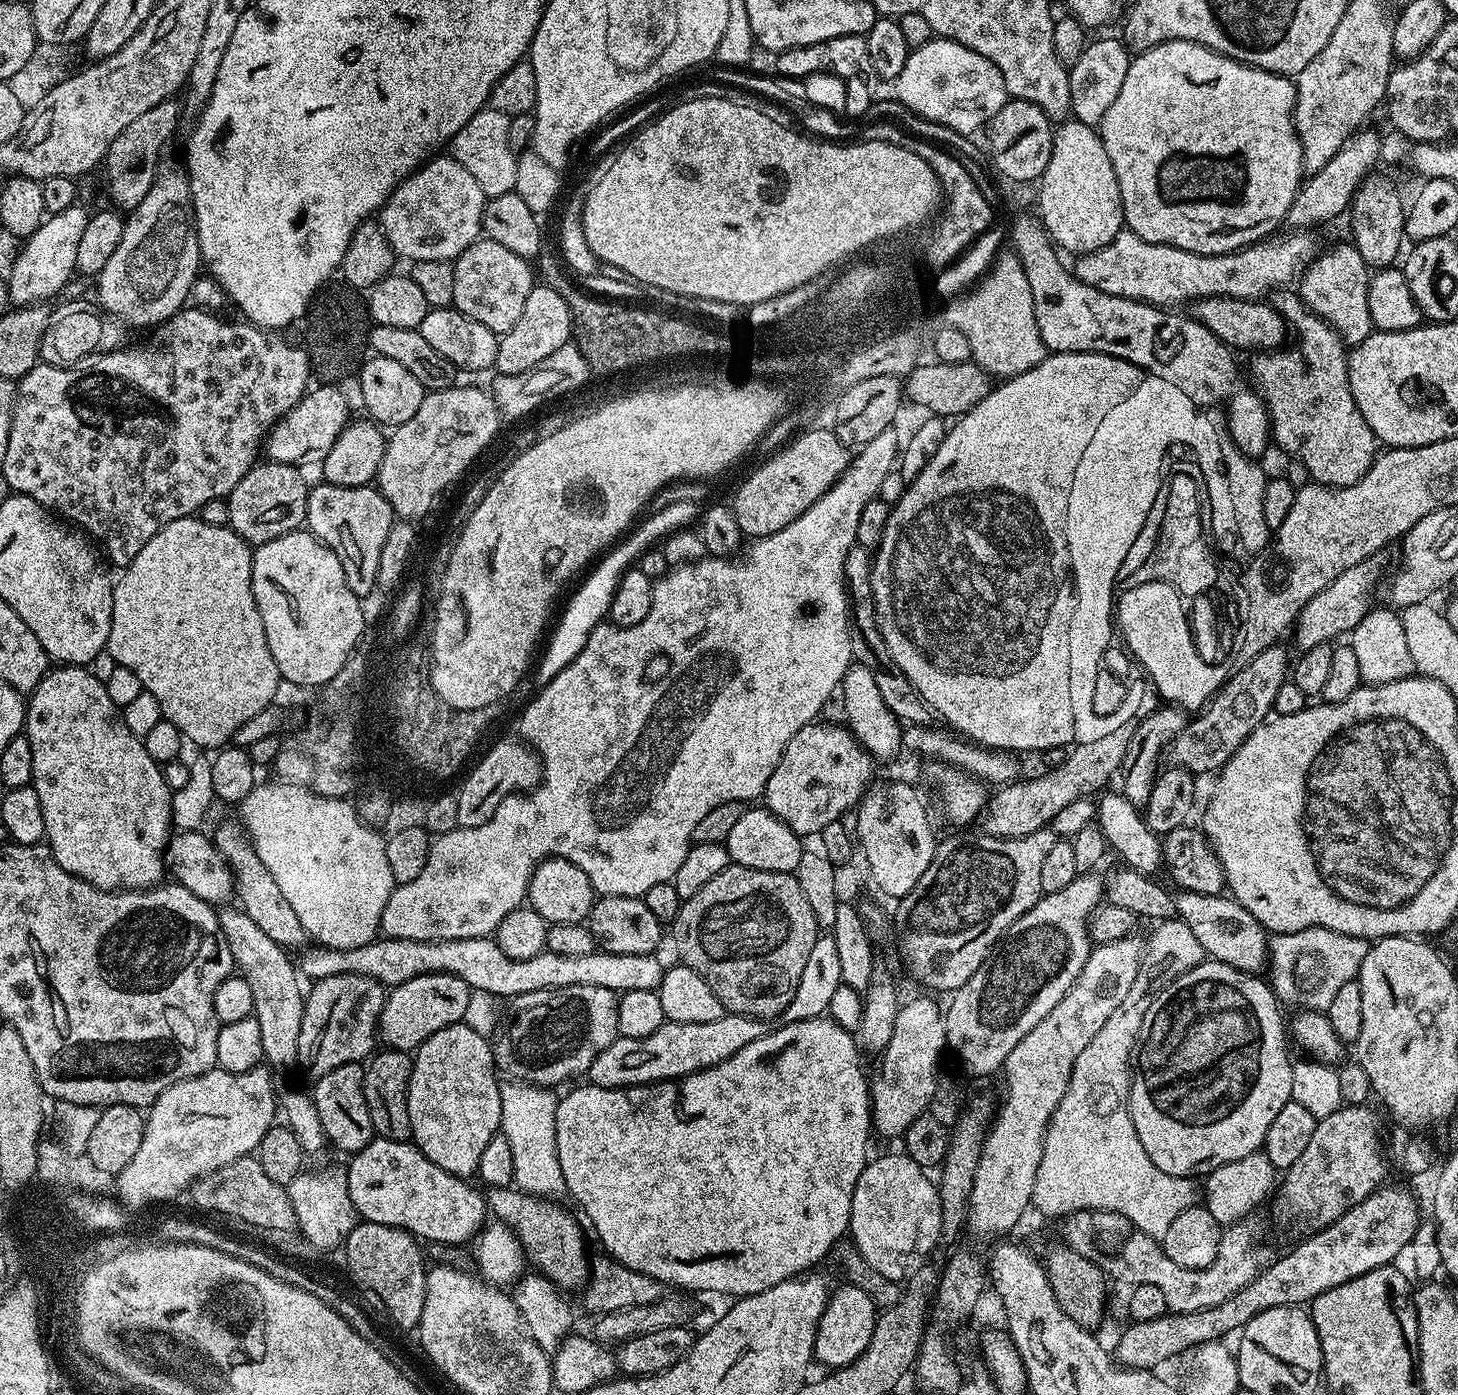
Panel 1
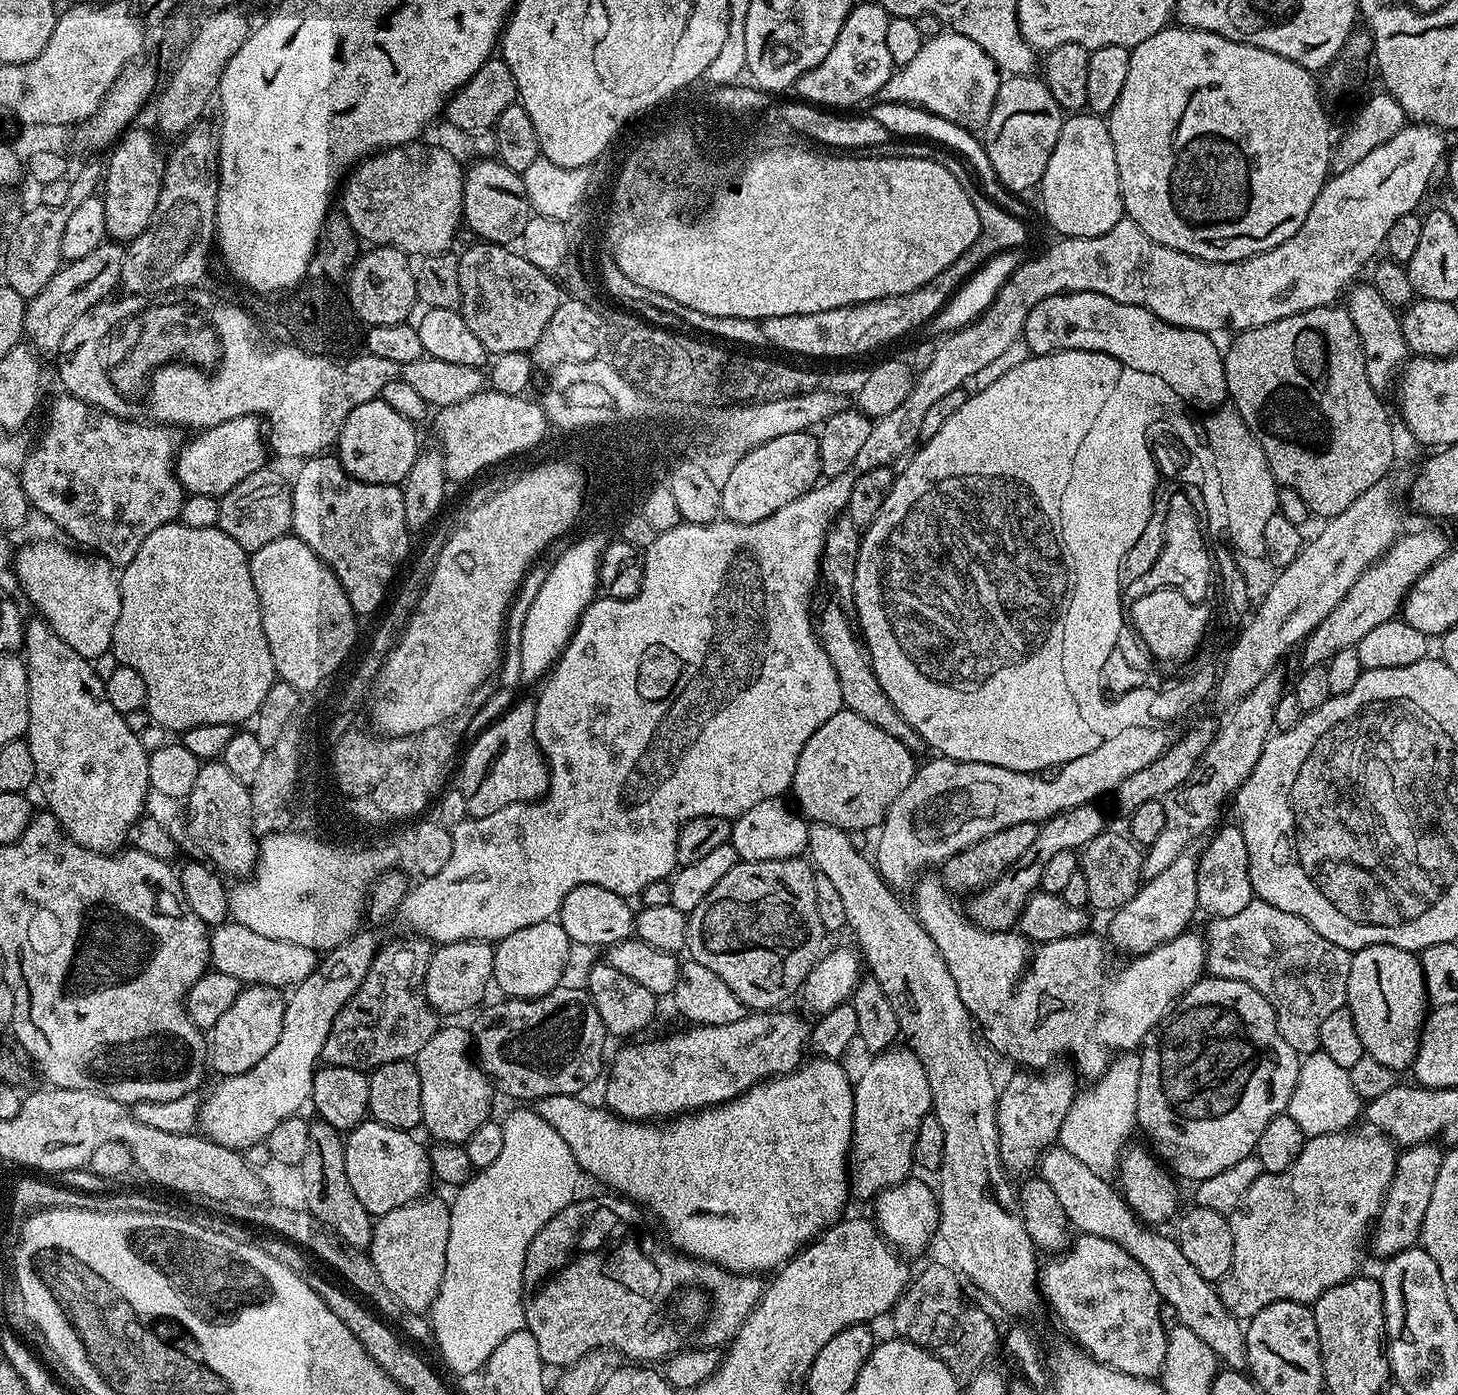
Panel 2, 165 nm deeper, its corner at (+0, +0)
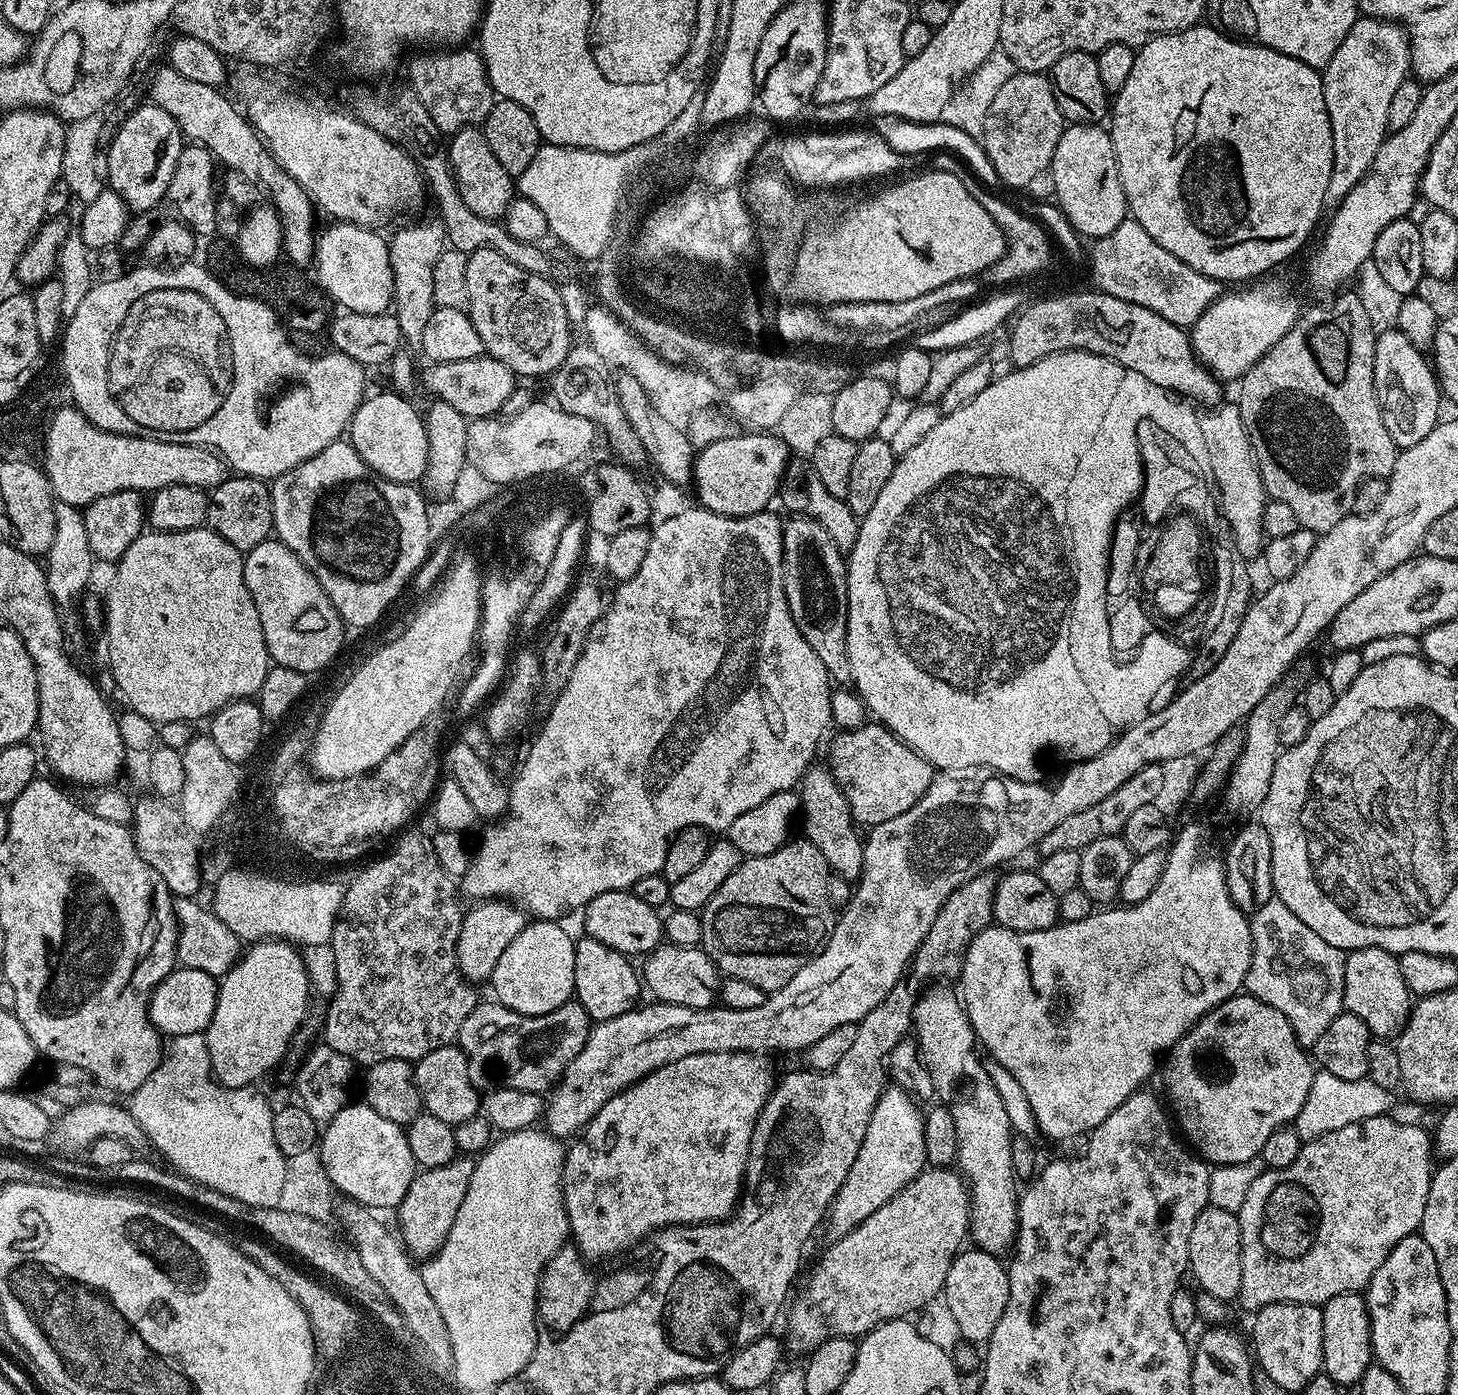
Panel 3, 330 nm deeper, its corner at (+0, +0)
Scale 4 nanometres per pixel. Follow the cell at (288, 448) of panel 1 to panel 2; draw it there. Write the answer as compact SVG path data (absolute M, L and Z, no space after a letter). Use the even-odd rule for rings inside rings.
M243 416L230 418L213 428L197 431L192 441L185 443L176 453L174 471L176 479L188 494L206 494L222 497L227 494L242 478L250 478L259 468L269 463L269 449L266 436L257 417Z

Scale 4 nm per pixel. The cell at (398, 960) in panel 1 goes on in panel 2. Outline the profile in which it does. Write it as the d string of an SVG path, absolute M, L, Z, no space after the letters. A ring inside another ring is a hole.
M235 922L217 924L208 937L208 959L215 971L240 980L241 985L265 984L271 988L291 990L314 974L318 963L315 948L298 946L298 942L282 942L278 938L265 938L246 926Z

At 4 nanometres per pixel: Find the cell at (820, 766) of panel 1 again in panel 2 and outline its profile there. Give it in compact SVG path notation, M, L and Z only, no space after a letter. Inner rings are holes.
M842 710L834 714L834 718L826 718L826 722L810 734L810 742L802 746L790 792L796 795L795 807L809 821L845 830L872 830L883 824L884 815L890 810L894 798L910 786L910 778L914 778L918 767L916 759L910 749L898 742L898 738L886 734L886 730L878 730L874 722L866 722L866 718L858 718L858 714Z

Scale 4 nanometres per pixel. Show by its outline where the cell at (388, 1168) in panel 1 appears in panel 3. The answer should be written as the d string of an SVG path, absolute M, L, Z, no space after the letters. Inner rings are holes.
M350 1102L333 1120L327 1121L325 1130L318 1140L318 1155L321 1166L325 1168L329 1182L337 1193L345 1192L349 1201L355 1201L369 1210L376 1208L399 1209L402 1198L410 1190L410 1182L416 1177L417 1162L410 1152L405 1129L399 1124L390 1122L390 1118L382 1118L382 1114L374 1114L370 1106L363 1102Z

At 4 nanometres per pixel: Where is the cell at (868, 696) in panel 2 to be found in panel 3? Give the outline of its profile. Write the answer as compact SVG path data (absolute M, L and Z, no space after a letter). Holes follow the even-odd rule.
M793 515L783 521L784 525L784 593L794 618L794 626L802 630L806 646L814 649L814 654L826 666L829 677L837 685L844 686L850 680L850 654L846 650L846 630L848 629L848 565L845 553L834 546L830 534L822 530L818 521L805 516Z

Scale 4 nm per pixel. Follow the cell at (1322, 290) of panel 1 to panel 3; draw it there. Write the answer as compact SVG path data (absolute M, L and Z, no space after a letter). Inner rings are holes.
M1395 326L1389 328L1389 332L1381 331L1376 338L1376 345L1374 346L1374 386L1382 410L1382 422L1386 422L1386 430L1392 441L1395 442L1397 449L1403 450L1422 442L1422 438L1426 438L1426 434L1430 434L1430 430L1434 430L1434 426L1442 416L1442 413L1440 413L1442 389L1429 357L1420 352L1418 346L1414 346L1414 342L1410 342L1410 338L1406 338L1406 334L1402 334L1399 328Z

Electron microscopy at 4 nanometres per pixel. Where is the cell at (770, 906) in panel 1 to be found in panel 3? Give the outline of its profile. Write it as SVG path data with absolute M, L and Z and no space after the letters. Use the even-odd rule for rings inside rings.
M789 839L774 854L762 854L741 859L738 870L714 890L714 898L706 902L699 913L702 922L702 938L699 947L716 963L717 969L725 977L742 978L742 982L751 982L765 994L782 990L802 966L812 959L828 941L828 935L838 919L830 902L828 893L828 878L830 869L826 858L818 846L808 839Z

